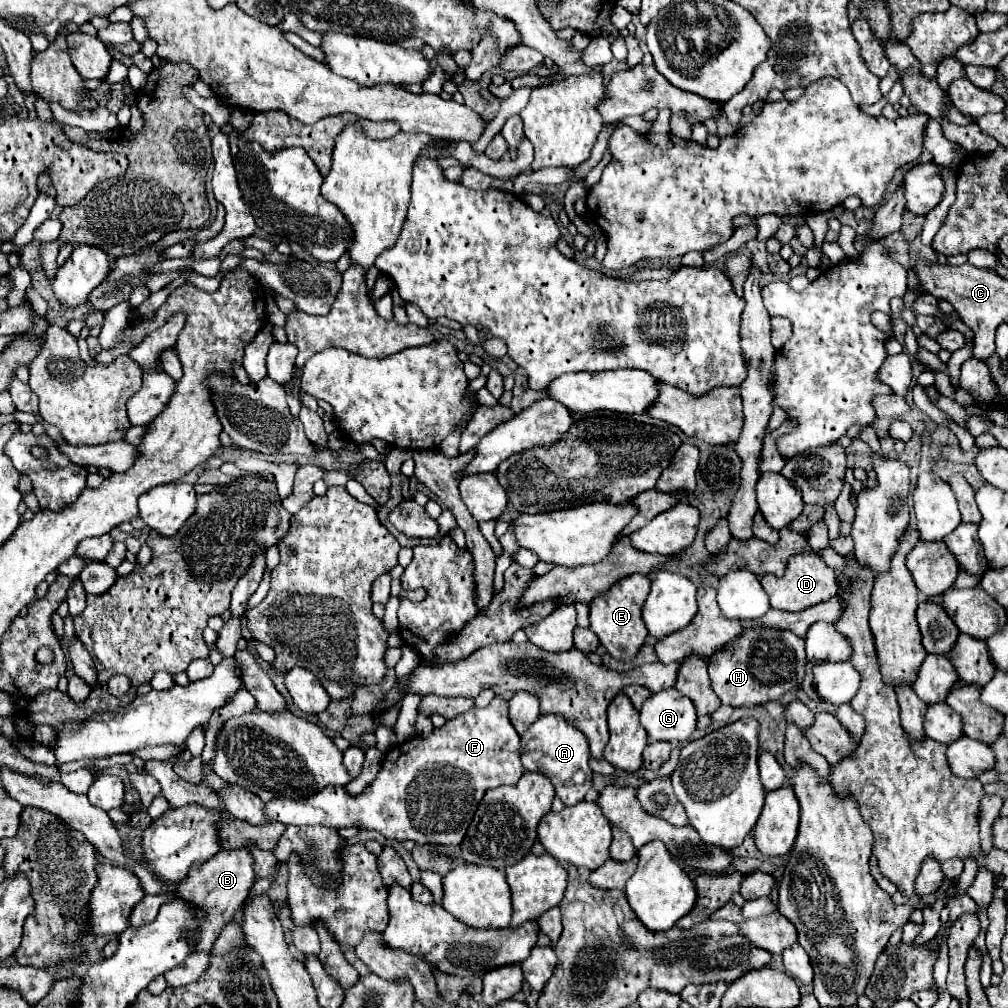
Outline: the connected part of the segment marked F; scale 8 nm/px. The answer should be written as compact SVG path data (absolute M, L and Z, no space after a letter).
M494 697L490 701L488 707L484 709L470 709L468 713L464 715L458 715L450 721L446 721L446 725L442 729L434 729L434 733L430 737L412 737L408 739L406 743L400 743L400 745L394 745L388 753L386 753L386 759L382 763L382 769L378 773L378 777L360 793L360 795L350 795L344 787L334 787L334 785L328 785L324 789L320 789L318 793L314 793L312 797L306 797L306 799L300 799L300 801L292 801L288 797L280 797L280 799L272 799L264 805L264 815L268 817L268 821L278 821L282 825L326 825L326 827L360 827L360 829L374 829L378 833L382 833L384 837L388 839L396 839L396 841L406 841L406 839L412 839L416 843L436 843L436 845L460 845L460 841L464 839L464 833L476 813L476 805L482 801L484 793L492 787L500 787L500 785L512 785L516 783L520 777L524 775L524 767L520 763L520 735L516 733L516 729L512 727L510 719L508 719L508 701L504 701L502 697Z

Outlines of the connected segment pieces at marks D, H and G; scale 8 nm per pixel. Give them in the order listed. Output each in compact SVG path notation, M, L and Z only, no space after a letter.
M804 551L804 553L798 553L796 557L792 557L784 577L776 577L772 573L766 573L760 579L760 583L762 583L764 591L770 597L770 605L774 609L780 609L780 611L802 611L802 609L808 609L812 605L824 603L824 601L828 601L828 599L838 595L836 573L814 551Z
M748 629L744 635L730 641L724 653L720 651L710 659L708 673L712 679L712 689L722 703L730 707L742 707L746 703L764 705L768 701L782 699L786 691L802 683L804 665L804 639L790 631Z
M664 689L648 697L640 709L640 723L648 733L648 741L680 743L696 729L694 703L678 689Z

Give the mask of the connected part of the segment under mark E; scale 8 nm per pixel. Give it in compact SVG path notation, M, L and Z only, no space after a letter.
M638 573L616 581L616 585L608 589L608 593L600 593L600 597L596 597L596 601L590 601L588 605L592 631L598 635L606 651L618 661L632 661L632 657L636 657L640 645L644 645L648 637L648 629L642 621L642 605L648 593L650 593L650 577Z

